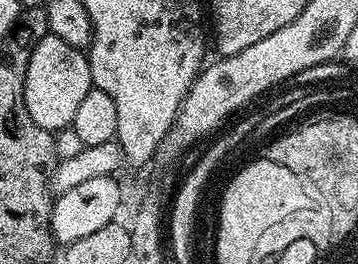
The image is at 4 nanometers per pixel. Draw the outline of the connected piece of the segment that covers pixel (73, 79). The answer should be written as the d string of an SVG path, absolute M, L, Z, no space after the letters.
M50 34L38 37L30 50L25 70L25 106L37 126L56 134L71 127L85 94L93 87L87 53Z

